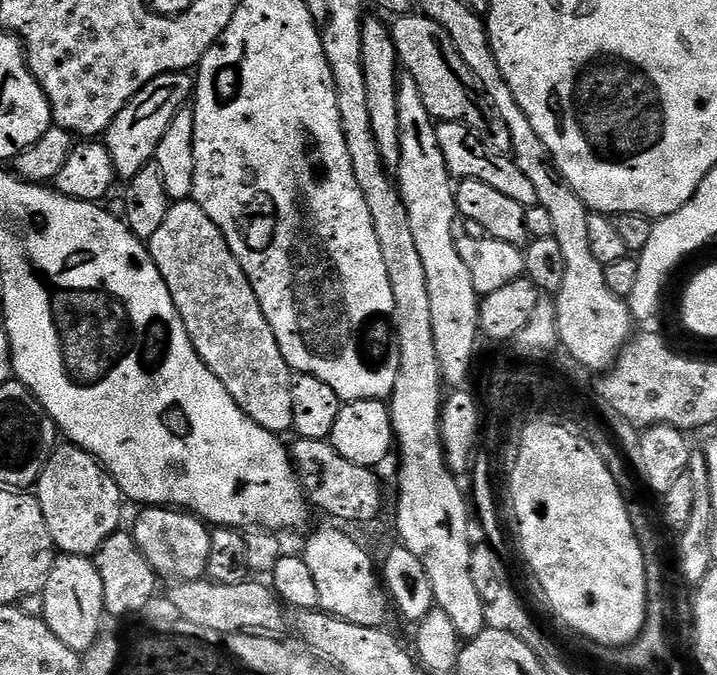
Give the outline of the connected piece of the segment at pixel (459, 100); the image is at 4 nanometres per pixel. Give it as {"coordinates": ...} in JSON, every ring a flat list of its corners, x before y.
{"coordinates":[[423,14,395,17,391,21,390,31,403,71,418,82,422,102,426,102,426,110,430,110,433,120,465,124,494,150,511,153,510,130,488,103,474,70,462,62,462,54,458,54,448,31]]}

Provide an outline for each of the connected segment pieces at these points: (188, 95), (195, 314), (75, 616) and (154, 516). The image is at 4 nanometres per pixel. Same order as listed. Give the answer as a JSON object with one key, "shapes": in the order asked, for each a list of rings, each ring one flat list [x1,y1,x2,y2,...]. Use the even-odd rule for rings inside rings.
{"shapes":[[[171,72,154,78,114,118,114,122,108,127,106,143,110,150,110,158,114,162,114,170,121,181,127,182,138,174,148,164,153,163,158,142,162,142,162,134,174,122,174,114,178,114,180,108,185,107,193,99,194,80,187,72]],[[193,199,175,201,169,207,161,228,147,245,148,253,154,258,170,290,170,298,174,298,174,306,186,326,186,334,190,334,198,358,206,362,214,378,230,390,234,402,238,402,238,406,251,420,258,422,258,426,277,434,291,433,294,401,290,394,294,373,286,358,282,358,282,350,278,350,278,338,274,338,274,330,270,330,270,322,266,322,266,314,262,314,258,294,254,294,246,270,242,270,238,258,234,258,222,230,210,222,210,214,206,214,206,210,202,210]],[[57,555,56,565,52,567,43,594,45,596,43,619,46,626,54,630,54,638,66,642,70,650,81,654,88,652,102,631,103,624,100,623,106,620,102,574,98,574,95,559,86,556]],[[144,506,139,511,130,531,157,577,167,582,205,579,206,562,210,562,209,525,191,512,171,506]]]}

